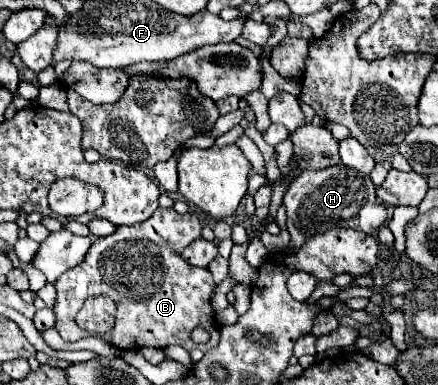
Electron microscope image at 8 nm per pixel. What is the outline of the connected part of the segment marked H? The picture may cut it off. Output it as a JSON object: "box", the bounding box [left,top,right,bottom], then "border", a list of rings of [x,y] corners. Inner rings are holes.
{"box":[283,164,387,244],"border":[[[337,164],[325,170],[303,170],[287,188],[283,196],[283,206],[287,210],[287,230],[293,240],[301,244],[301,238],[321,234],[331,228],[355,228],[369,236],[387,220],[385,204],[377,202],[375,184],[363,172],[355,172],[345,164]]]}

